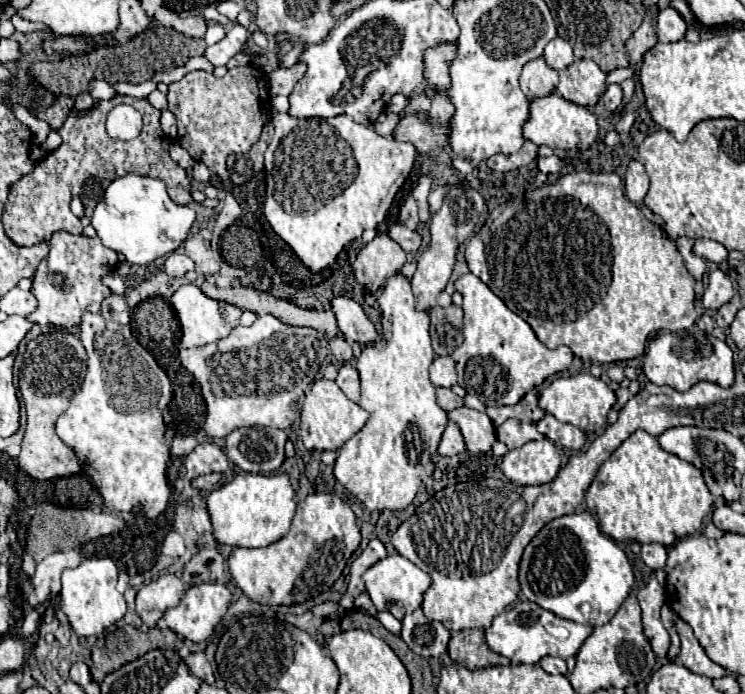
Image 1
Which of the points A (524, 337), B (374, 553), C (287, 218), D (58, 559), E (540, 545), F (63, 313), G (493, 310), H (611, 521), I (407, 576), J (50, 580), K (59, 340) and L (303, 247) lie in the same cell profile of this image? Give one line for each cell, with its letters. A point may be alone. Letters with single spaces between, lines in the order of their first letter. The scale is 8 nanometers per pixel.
A G
B
C L
D J
E
F
H
I
K

